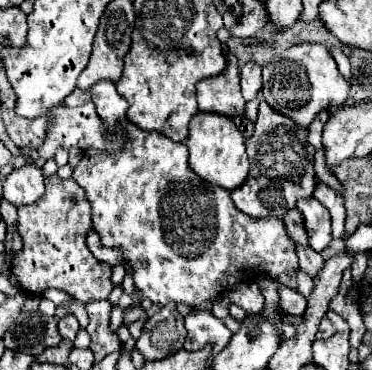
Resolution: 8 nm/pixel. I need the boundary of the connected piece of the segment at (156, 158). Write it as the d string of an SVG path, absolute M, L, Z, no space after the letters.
M99 80L87 92L79 88L65 98L65 106L81 106L83 102L93 102L107 132L123 130L126 145L121 152L99 152L87 150L73 170L73 178L85 188L87 200L93 206L93 228L101 236L103 246L119 246L123 258L133 266L135 286L153 304L165 306L167 302L183 302L189 306L201 306L207 298L217 298L223 292L239 286L241 282L257 280L261 276L279 278L281 274L293 274L297 270L295 242L287 234L285 222L281 218L249 218L239 212L231 202L227 190L203 182L187 166L187 148L181 142L155 132L141 130L129 122L125 116L127 102L115 90L111 80Z

